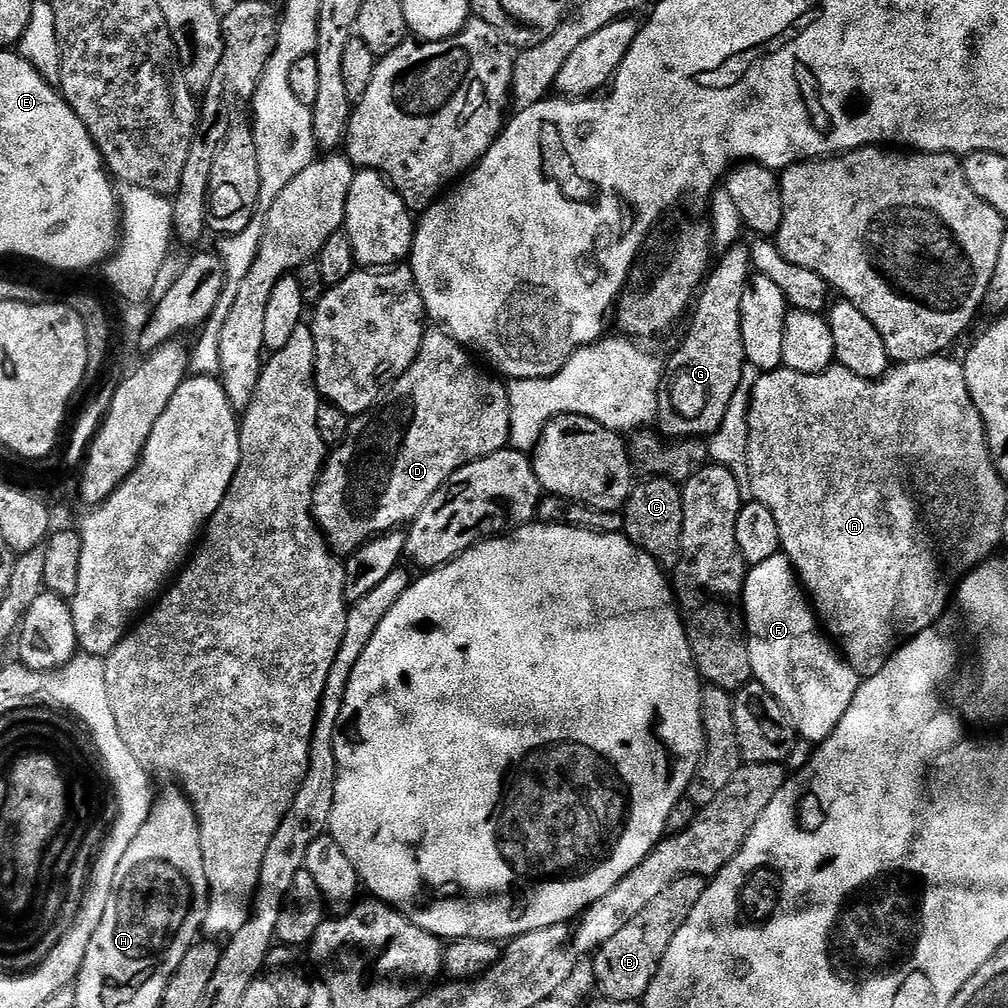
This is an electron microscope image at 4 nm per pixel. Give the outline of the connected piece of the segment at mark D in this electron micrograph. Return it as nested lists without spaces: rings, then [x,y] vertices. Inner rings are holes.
[[[440,328],[425,331],[415,362],[387,385],[384,397],[373,408],[366,409],[349,423],[348,433],[324,461],[324,470],[316,482],[313,511],[317,523],[324,534],[336,542],[337,549],[355,550],[373,536],[407,525],[416,519],[426,502],[434,498],[450,474],[509,443],[512,407],[505,381],[479,368],[475,358],[463,348],[465,345],[451,331],[445,331]]]

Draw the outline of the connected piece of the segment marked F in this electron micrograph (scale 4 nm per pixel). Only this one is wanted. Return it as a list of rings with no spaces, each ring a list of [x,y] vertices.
[[[787,555],[770,556],[749,567],[742,611],[755,679],[782,702],[799,735],[811,742],[825,740],[854,702],[862,676],[826,635]]]

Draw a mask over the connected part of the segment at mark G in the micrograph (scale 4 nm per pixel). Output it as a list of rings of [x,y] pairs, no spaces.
[[[737,242],[730,248],[723,249],[724,256],[711,265],[710,271],[698,294],[691,313],[692,325],[684,336],[684,341],[676,348],[676,353],[666,360],[666,387],[663,389],[662,404],[673,416],[668,430],[674,438],[711,437],[722,426],[726,410],[730,407],[731,398],[743,380],[742,368],[746,361],[744,339],[742,338],[742,294],[753,275],[752,249],[747,243]]]

